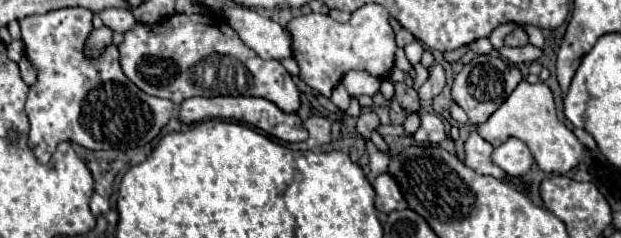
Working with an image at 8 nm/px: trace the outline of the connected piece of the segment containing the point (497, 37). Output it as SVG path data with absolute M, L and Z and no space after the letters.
M499 25L497 29L493 29L493 33L489 35L489 41L493 43L495 49L499 49L503 45L503 39L507 33L511 33L515 29L515 25Z

